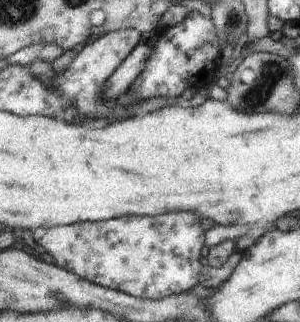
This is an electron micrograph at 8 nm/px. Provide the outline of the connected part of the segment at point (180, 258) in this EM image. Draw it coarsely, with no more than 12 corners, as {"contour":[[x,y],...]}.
{"contour":[[200,215],[38,227],[58,266],[135,297],[199,284]]}

